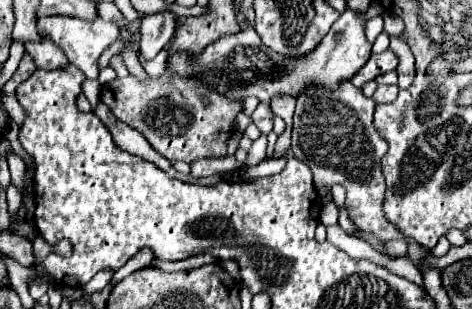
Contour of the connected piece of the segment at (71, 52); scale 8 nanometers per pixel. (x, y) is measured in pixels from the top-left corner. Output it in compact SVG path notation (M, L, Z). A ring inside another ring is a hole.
M48 16L48 18L38 18L38 30L42 36L50 38L56 46L60 46L70 64L80 68L86 78L98 78L100 72L98 58L116 40L120 40L120 28L114 22L104 22L102 18L98 18L96 22L84 22L80 18L70 18L70 16Z

